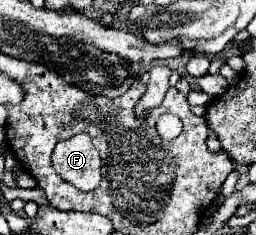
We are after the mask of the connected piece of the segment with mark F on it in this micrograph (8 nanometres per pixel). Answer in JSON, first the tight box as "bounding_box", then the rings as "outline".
{"bounding_box":[52,134,100,192],"outline":[[[76,134],[58,142],[52,154],[52,168],[56,174],[82,192],[90,192],[98,186],[100,166],[100,154],[88,134]]]}

